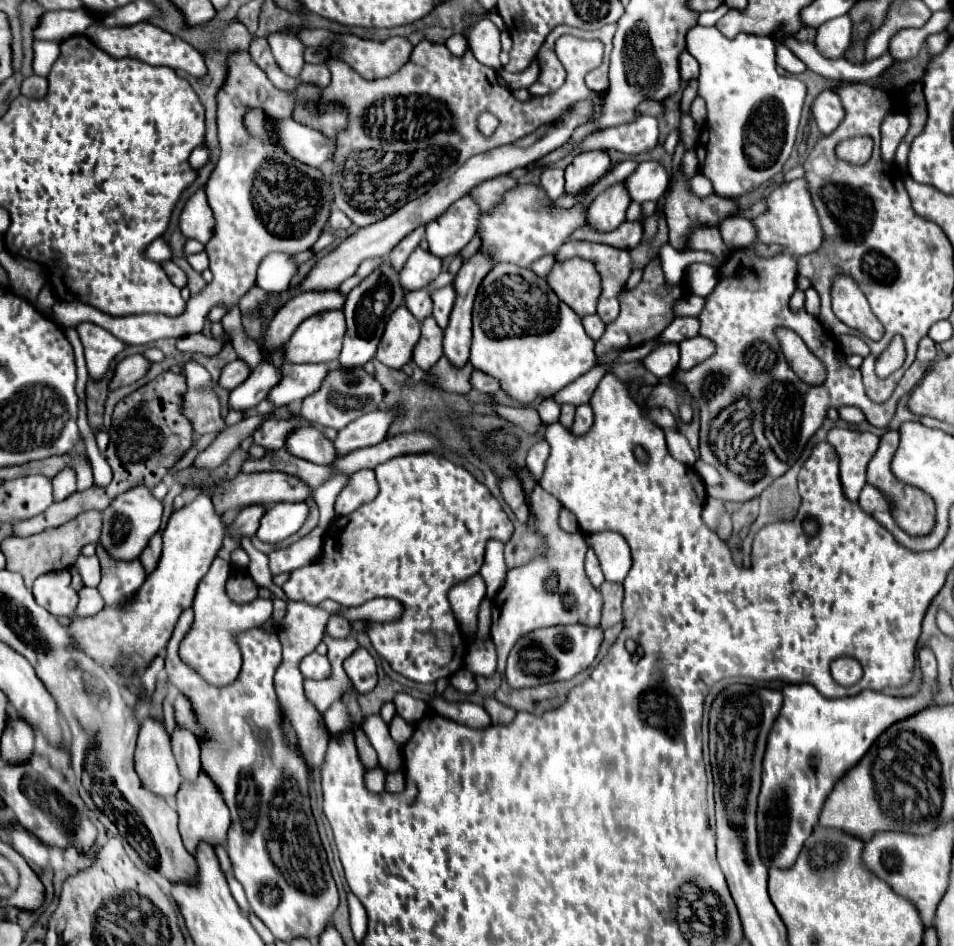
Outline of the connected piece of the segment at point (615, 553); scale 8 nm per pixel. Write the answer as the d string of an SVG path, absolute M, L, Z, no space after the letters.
M600 532L600 534L590 534L588 544L594 548L602 572L608 582L622 582L632 566L630 558L630 548L624 536L618 532Z

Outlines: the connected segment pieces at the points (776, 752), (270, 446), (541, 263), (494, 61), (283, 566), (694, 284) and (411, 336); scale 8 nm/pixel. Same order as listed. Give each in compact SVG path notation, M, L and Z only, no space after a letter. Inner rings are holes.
M920 648L920 670L924 676L922 690L912 698L890 698L882 696L874 690L864 690L856 696L828 700L812 688L812 684L786 684L782 688L784 706L780 710L780 716L768 736L768 746L764 754L764 772L762 772L762 790L758 796L758 846L760 846L760 858L764 864L776 866L776 868L790 868L796 862L796 856L800 854L800 848L804 840L812 834L812 828L818 822L818 814L822 810L824 800L832 792L834 784L856 766L856 762L868 752L872 742L894 722L904 720L926 706L932 704L932 698L936 694L936 658L930 648Z
M266 420L254 432L254 444L262 446L264 450L280 450L288 432L292 432L300 422L298 420Z
M545 256L542 257L540 260L536 261L532 265L533 272L542 278L545 278L551 271L554 265L554 257L552 256Z
M480 24L472 34L468 36L472 52L478 56L478 60L494 70L500 70L500 30L492 24ZM492 28L492 30L486 30Z
M316 526L306 538L302 538L300 542L284 548L284 550L276 550L267 555L270 560L270 568L272 574L279 575L284 572L292 572L294 568L300 568L304 564L310 564L316 560L316 554L322 548L322 536L320 536L320 528Z
M690 264L684 270L684 284L688 284L688 292L696 296L708 296L718 282L716 268L706 264Z
M406 306L396 308L390 316L384 336L380 340L376 360L390 368L402 368L412 362L412 350L420 338L420 322Z

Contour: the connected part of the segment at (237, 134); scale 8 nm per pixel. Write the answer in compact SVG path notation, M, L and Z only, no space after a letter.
M240 52L240 54L230 56L230 78L224 84L222 92L218 94L218 138L220 138L222 154L220 154L220 160L218 160L214 172L210 174L210 178L206 182L208 204L210 204L210 208L214 212L214 220L216 220L214 236L206 244L206 252L210 258L214 280L198 296L188 300L186 312L178 318L168 318L162 314L140 314L140 316L126 316L126 318L124 316L108 316L106 312L102 314L100 310L96 310L84 302L78 302L78 300L72 300L72 302L60 302L58 300L52 306L54 308L54 320L62 326L78 326L80 322L98 324L104 330L108 330L112 336L122 340L124 344L148 344L148 342L154 342L160 338L180 338L176 346L181 352L199 353L204 356L216 355L216 352L222 348L222 340L228 340L230 336L224 334L222 338L207 338L201 333L196 333L200 332L202 320L210 312L210 308L216 304L224 304L226 308L232 308L234 304L238 304L238 300L256 284L256 272L260 266L260 260L268 252L296 254L296 252L308 250L310 244L314 244L318 240L322 226L330 216L330 206L332 206L330 184L320 182L324 178L322 172L318 168L304 166L304 164L292 160L284 150L280 150L276 146L266 146L258 138L250 136L242 124L242 116L248 108L264 108L270 116L292 118L296 106L316 104L316 100L320 98L320 92L322 92L322 88L316 84L298 84L298 88L294 92L280 92L266 78L266 74L252 62L248 52Z

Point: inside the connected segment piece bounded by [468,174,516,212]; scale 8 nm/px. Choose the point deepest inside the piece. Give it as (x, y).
(489, 193)

